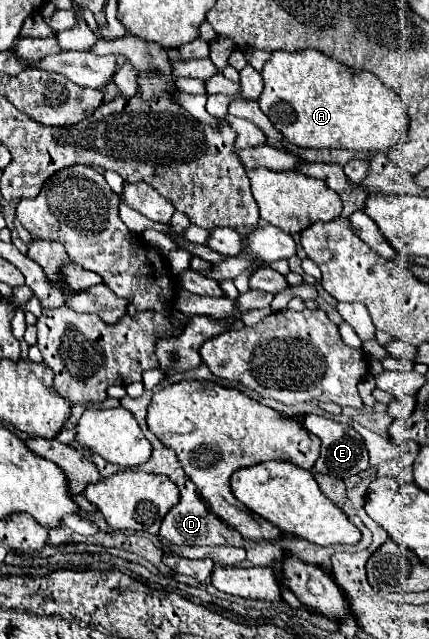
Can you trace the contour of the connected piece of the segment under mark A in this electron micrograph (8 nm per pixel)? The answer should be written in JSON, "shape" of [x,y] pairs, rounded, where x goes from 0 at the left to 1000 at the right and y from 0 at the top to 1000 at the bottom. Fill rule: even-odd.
{"shape":[[[709,77],[695,83],[639,80],[611,108],[615,142],[606,149],[606,171],[629,192],[685,227],[704,230],[788,230],[830,236],[904,236],[951,208],[951,180],[942,161],[895,130],[853,111],[816,108],[737,77]]]}

